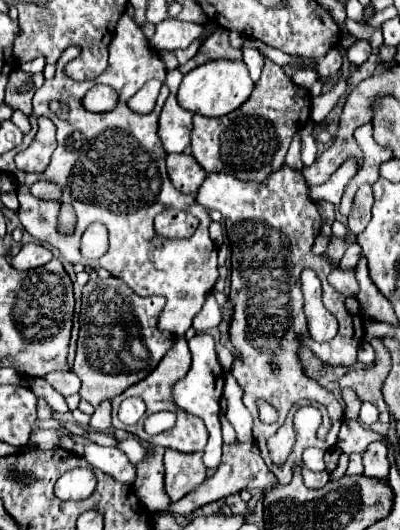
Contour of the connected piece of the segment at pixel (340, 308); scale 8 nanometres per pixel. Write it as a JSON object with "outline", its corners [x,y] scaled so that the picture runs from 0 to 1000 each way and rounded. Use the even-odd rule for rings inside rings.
{"outline":[[[708,311],[688,330],[678,330],[658,345],[603,342],[573,326],[523,326],[508,349],[493,360],[493,379],[513,394],[553,398],[568,428],[568,447],[578,455],[578,553],[573,572],[583,575],[583,594],[573,606],[573,643],[583,647],[593,674],[578,692],[578,708],[593,715],[608,742],[608,764],[633,779],[638,806],[633,825],[668,881],[693,896],[703,915],[728,908],[733,881],[753,881],[753,855],[768,840],[758,832],[743,836],[738,851],[723,858],[718,874],[693,881],[673,866],[668,828],[693,817],[693,809],[713,798],[723,772],[753,757],[778,753],[818,768],[833,806],[813,832],[783,832],[773,840],[803,843],[808,851],[828,847],[843,836],[843,817],[858,794],[858,768],[793,719],[763,708],[748,685],[748,643],[773,647],[783,666],[813,689],[863,689],[878,692],[893,685],[893,658],[908,643],[908,617],[888,625],[883,594],[898,594],[898,575],[888,564],[863,560],[838,542],[823,538],[818,519],[843,504],[818,481],[783,481],[778,466],[803,436],[803,409],[793,387],[773,372],[773,353],[753,323],[738,323]],[[758,508],[783,508],[798,526],[808,526],[808,575],[848,609],[843,632],[818,647],[788,647],[773,636],[768,602],[758,587],[758,549],[748,519]],[[678,681],[693,681],[698,700],[678,700]],[[658,749],[698,775],[698,794],[688,802],[658,802],[643,779],[638,753]]]}

